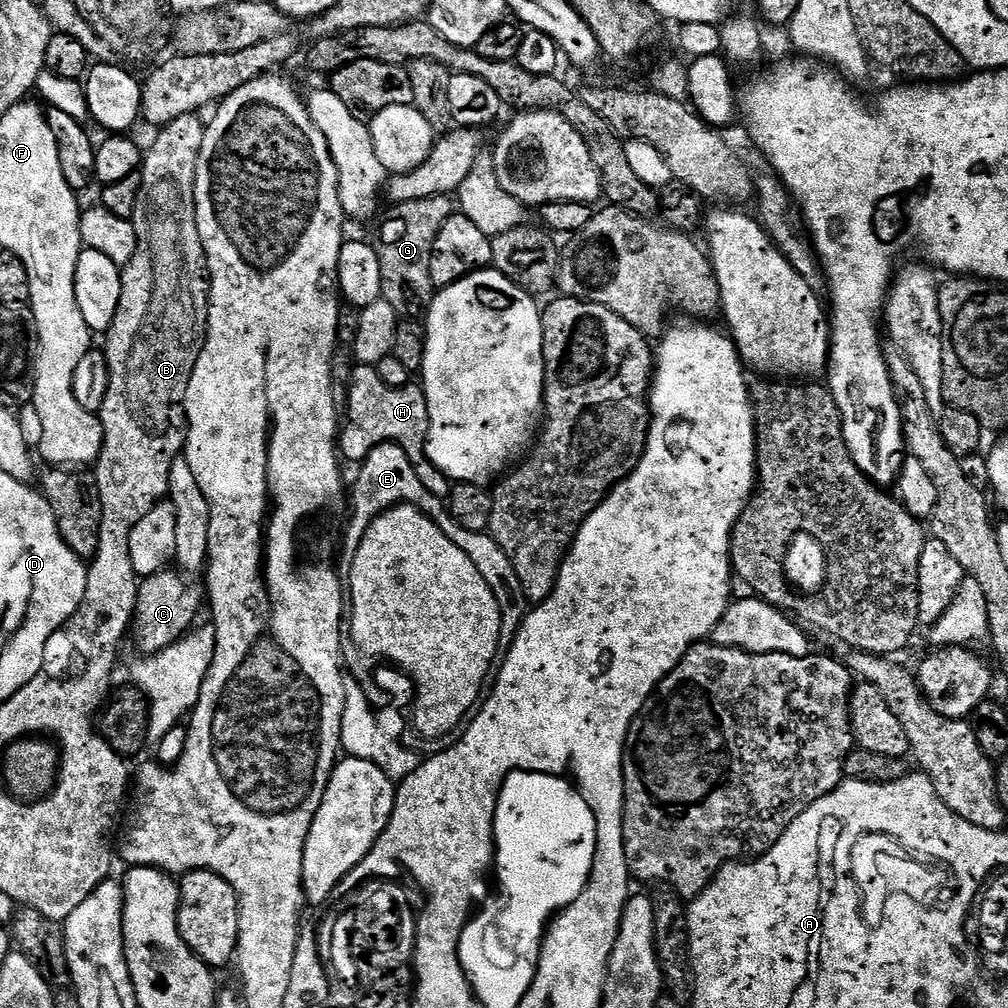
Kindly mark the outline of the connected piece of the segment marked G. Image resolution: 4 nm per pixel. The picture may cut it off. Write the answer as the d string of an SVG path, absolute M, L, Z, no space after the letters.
M435 196L402 202L389 209L388 217L380 224L380 241L374 244L382 282L380 295L394 306L397 317L420 318L432 305L434 295L430 278L434 238L438 238L438 230L442 230L446 218L454 215L454 204L448 196Z

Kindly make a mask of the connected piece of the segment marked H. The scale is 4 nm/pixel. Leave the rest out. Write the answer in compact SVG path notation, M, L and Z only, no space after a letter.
M362 364L353 367L351 383L347 387L346 415L348 421L343 421L342 431L338 436L338 451L345 461L356 460L362 462L379 444L397 444L406 450L410 462L416 467L418 478L421 479L420 486L428 491L429 496L447 497L450 491L450 481L442 470L438 470L428 460L426 445L428 442L428 403L423 387L419 383L410 382L404 388L391 388L378 378L375 367L371 364Z

